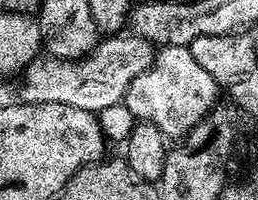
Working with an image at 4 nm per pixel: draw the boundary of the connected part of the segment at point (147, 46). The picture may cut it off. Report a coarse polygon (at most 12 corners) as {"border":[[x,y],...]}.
{"border":[[113,33],[81,59],[20,72],[22,103],[122,102],[154,44]]}

